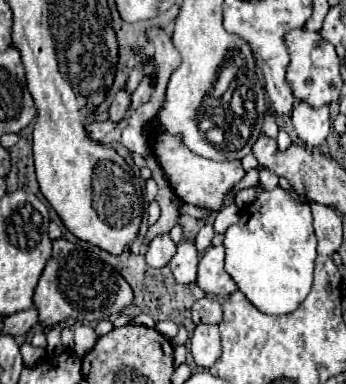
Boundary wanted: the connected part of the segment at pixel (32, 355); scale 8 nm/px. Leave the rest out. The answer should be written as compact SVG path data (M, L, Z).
M24 342L24 344L20 346L20 354L22 354L24 366L26 366L26 368L30 368L30 366L38 364L38 362L44 358L46 350L42 350L42 348L34 348L30 342Z

